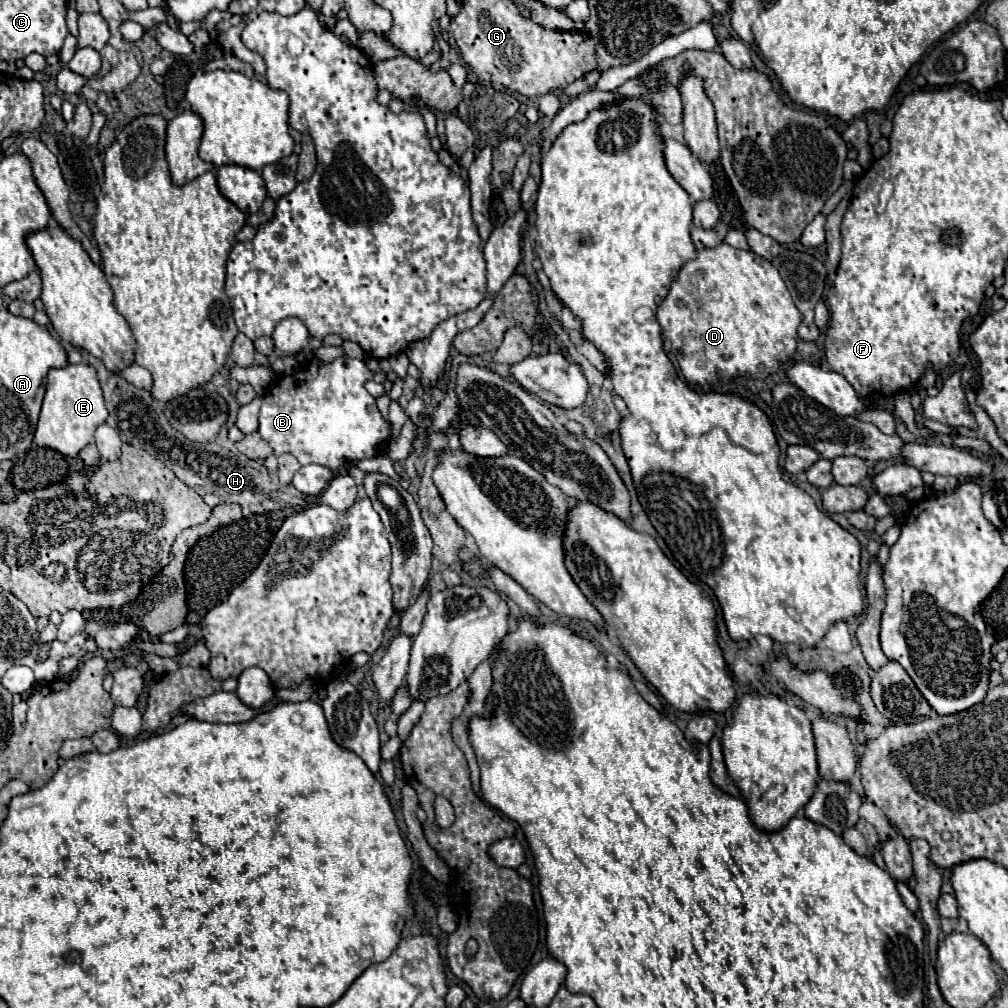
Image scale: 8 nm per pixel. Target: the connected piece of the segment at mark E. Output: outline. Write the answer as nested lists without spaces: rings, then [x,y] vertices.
[[[68,364],[64,368],[52,368],[46,382],[46,396],[34,440],[38,446],[76,456],[84,446],[94,442],[94,430],[108,418],[96,370],[88,364]]]

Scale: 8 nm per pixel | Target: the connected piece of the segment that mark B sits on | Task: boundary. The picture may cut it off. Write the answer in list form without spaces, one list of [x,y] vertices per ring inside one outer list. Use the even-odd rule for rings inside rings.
[[[314,356],[306,366],[296,370],[292,376],[284,376],[266,392],[258,416],[258,434],[272,446],[274,456],[292,454],[300,466],[320,464],[330,470],[338,470],[350,460],[374,458],[378,444],[390,436],[390,424],[380,416],[374,396],[370,396],[366,390],[366,382],[370,382],[372,376],[374,372],[366,366],[364,360],[340,356],[334,362],[324,364]]]

